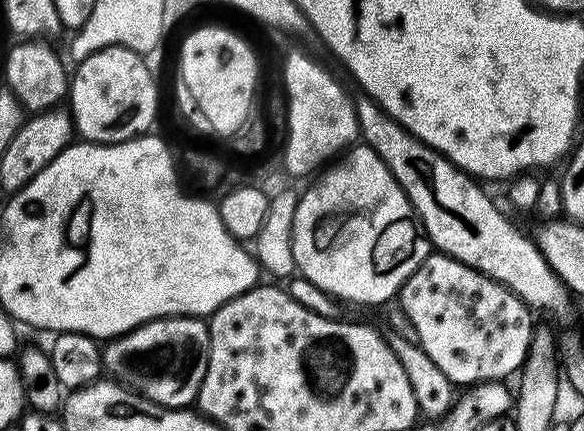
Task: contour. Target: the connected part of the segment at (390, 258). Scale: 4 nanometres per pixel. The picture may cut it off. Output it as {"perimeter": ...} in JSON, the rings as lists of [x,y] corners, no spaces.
{"perimeter":[[[354,145],[333,165],[320,175],[322,178],[318,182],[300,191],[293,221],[293,255],[297,270],[311,285],[349,302],[377,306],[392,298],[394,301],[403,283],[417,271],[419,264],[423,264],[426,256],[427,242],[417,214],[395,176],[391,176],[387,164],[379,160],[370,146]]]}

